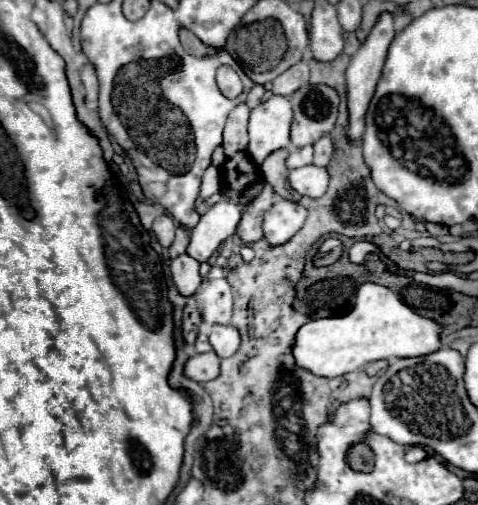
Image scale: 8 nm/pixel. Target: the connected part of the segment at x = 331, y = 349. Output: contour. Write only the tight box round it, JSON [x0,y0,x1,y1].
[293,284,441,378]

